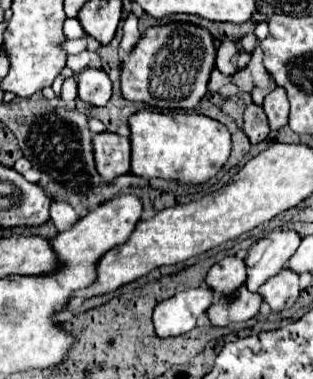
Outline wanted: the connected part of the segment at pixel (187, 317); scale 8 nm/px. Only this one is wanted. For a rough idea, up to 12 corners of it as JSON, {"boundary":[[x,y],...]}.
{"boundary":[[212,290],[176,292],[154,308],[156,336],[180,336],[214,302]]}

